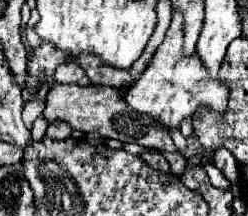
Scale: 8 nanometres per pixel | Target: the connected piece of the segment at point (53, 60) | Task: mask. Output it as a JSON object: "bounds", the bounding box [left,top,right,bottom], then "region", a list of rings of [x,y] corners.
{"bounds":[27,42,67,76],"region":[[[43,42],[37,50],[33,50],[33,58],[31,58],[31,62],[27,64],[27,70],[29,70],[29,74],[33,74],[33,76],[41,76],[41,72],[53,74],[55,68],[57,68],[59,64],[63,64],[63,62],[67,62],[67,54],[59,52],[55,46]]]}

